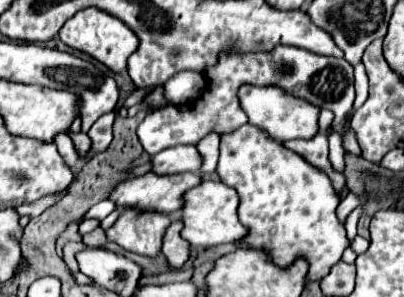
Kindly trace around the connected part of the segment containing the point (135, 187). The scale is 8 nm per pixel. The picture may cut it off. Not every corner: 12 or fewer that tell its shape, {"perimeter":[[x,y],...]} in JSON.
{"perimeter":[[149,172],[119,184],[109,198],[173,214],[203,178]]}

